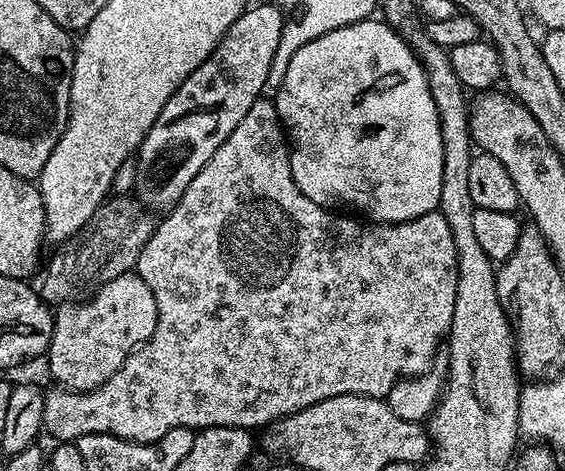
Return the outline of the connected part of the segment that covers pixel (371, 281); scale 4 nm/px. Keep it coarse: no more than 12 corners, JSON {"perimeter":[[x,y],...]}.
{"perimeter":[[256,99],[138,257],[53,440],[263,429],[432,370],[434,210],[331,219]]}

